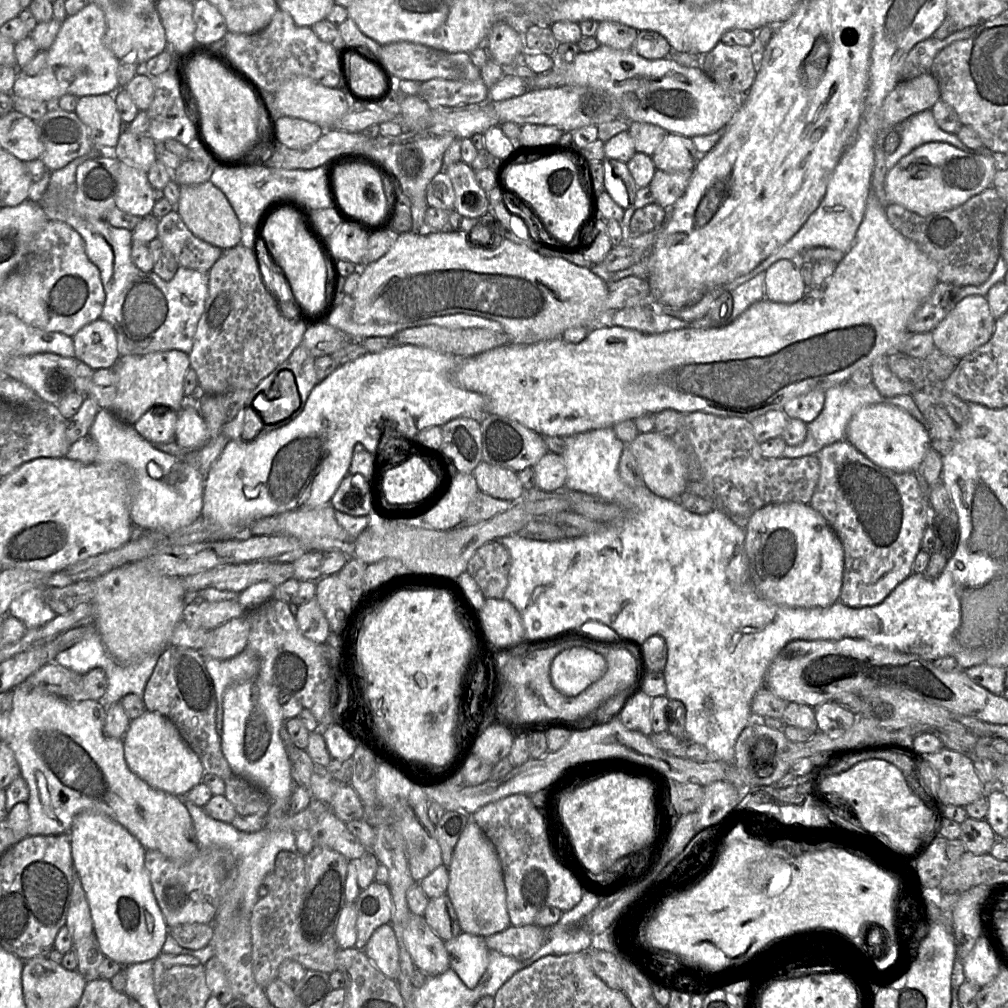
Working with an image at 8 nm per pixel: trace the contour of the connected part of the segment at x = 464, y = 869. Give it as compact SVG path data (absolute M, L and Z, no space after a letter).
M471 816L454 848L448 871L447 895L453 904L462 932L488 937L511 925L499 857L492 842Z

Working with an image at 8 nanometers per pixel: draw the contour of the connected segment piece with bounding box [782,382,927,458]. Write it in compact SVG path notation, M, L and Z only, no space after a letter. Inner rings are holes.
M847 382L839 386L831 387L825 391L825 403L821 413L812 422L806 423L807 435L804 442L798 446L787 445L782 458L799 458L807 455L816 455L824 447L845 440L847 426L855 413L865 406L879 403L896 405L908 412L917 421L927 426L923 414L915 404L911 395L885 397L880 394L874 383L865 387L856 387Z

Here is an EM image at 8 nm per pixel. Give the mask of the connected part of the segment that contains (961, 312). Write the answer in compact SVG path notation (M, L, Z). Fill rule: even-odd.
M967 296L932 330L934 344L943 354L962 359L991 339L995 330L995 321L986 297Z

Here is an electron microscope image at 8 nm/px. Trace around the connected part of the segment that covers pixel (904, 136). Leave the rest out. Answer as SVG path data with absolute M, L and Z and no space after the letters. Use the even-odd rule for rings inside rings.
M931 109L908 117L892 131L899 134L900 142L893 152L886 155L885 165L887 169L895 166L901 158L918 146L928 142L944 142L969 153L993 155L986 147L980 149L970 148L963 144L956 134L943 131L936 124Z

